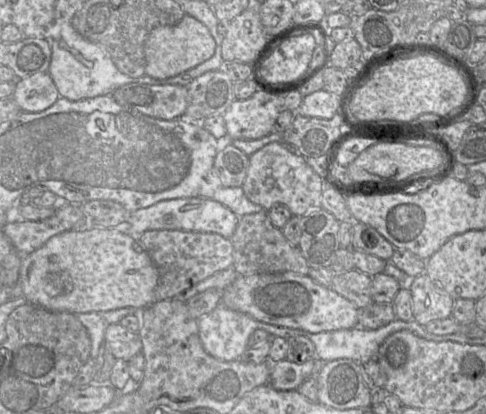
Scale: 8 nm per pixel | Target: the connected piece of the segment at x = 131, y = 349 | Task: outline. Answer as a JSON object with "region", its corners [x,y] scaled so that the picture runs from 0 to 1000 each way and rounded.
{"region":[[[245,780],[220,785],[216,826],[241,870],[267,872],[292,850],[286,807],[265,800]]]}

